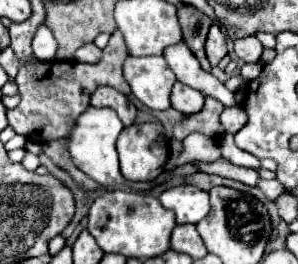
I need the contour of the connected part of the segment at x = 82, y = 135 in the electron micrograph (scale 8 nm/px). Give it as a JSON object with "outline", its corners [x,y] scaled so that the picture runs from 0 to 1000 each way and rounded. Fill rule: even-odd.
{"outline":[[[302,402],[248,455],[248,477],[228,508],[221,561],[242,591],[242,614],[255,621],[255,636],[268,636],[289,667],[302,667],[315,689],[342,705],[396,705],[416,689],[416,667],[403,659],[403,636],[396,636],[396,583],[389,583],[389,530],[409,485],[416,477],[396,455],[396,432],[383,417],[369,409],[329,417]]]}

